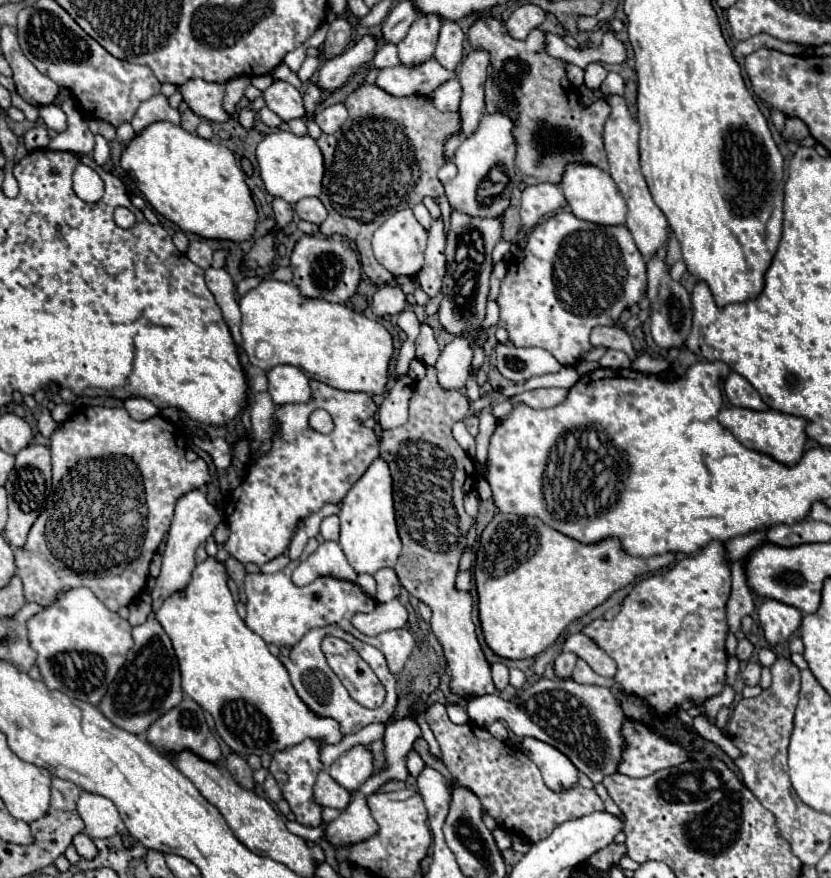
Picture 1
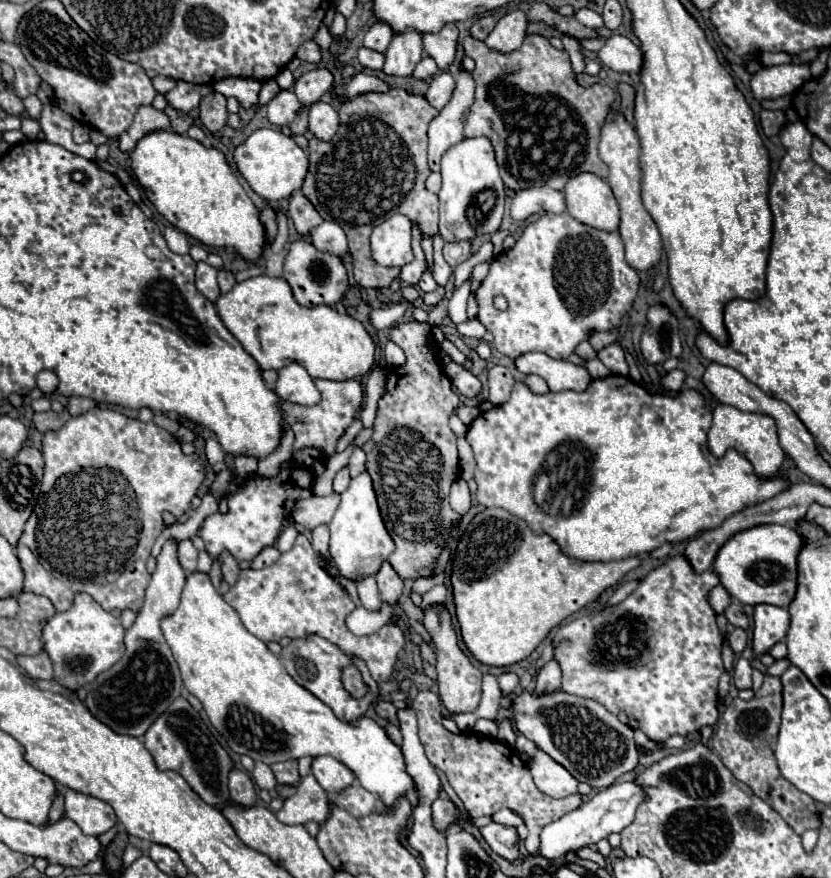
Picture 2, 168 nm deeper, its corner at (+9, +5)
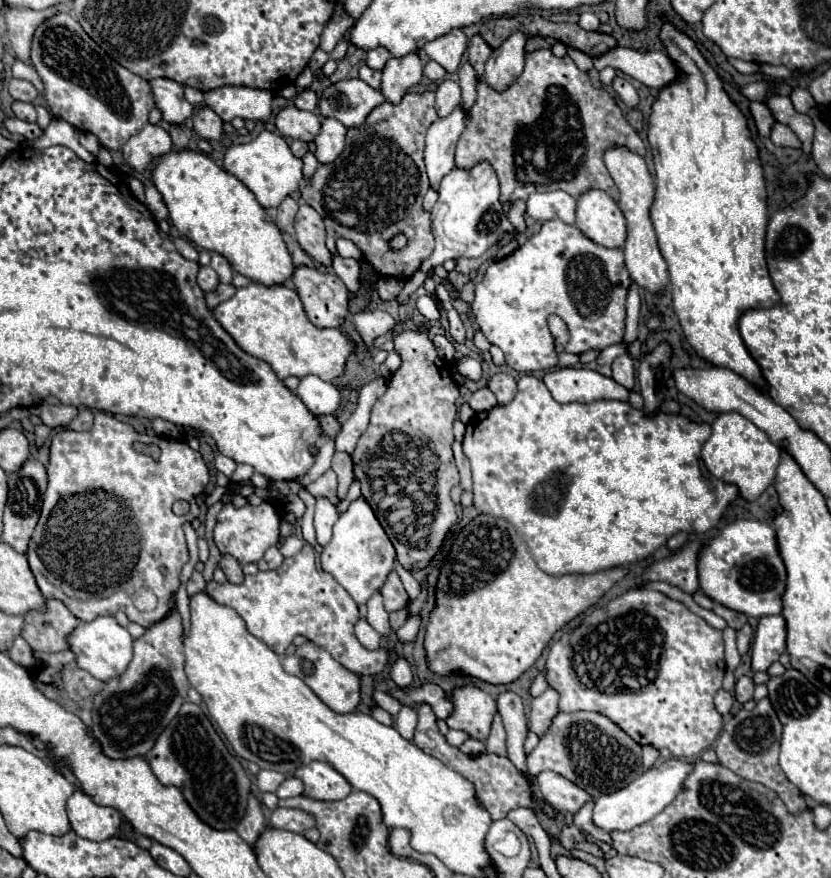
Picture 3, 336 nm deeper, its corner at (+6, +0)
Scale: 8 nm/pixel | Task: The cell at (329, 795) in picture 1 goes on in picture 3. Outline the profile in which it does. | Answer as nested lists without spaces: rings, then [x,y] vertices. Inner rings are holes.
[[[277,807],[269,819],[269,827],[287,829],[291,833],[303,833],[305,829],[315,827],[315,819],[299,809],[281,809]]]

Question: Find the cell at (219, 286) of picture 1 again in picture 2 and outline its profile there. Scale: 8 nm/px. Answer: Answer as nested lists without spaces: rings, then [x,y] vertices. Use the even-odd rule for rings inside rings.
[[[198,262],[196,268],[196,288],[210,300],[216,302],[216,298],[220,298],[220,286],[218,286],[218,270],[206,262]]]

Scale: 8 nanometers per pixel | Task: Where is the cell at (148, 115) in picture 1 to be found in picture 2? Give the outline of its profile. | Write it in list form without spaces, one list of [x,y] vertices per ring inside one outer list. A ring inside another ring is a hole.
[[[140,106],[130,128],[124,134],[120,134],[120,140],[118,140],[120,150],[130,152],[130,150],[134,150],[136,142],[144,134],[148,134],[152,130],[168,130],[168,128],[170,128],[170,120],[162,110],[156,110],[154,106]]]

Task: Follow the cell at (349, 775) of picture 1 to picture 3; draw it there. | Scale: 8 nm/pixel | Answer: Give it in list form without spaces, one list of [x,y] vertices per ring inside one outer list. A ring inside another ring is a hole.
[[[311,761],[307,765],[301,765],[295,771],[295,777],[303,781],[303,795],[311,799],[337,801],[345,799],[351,793],[351,785],[347,783],[347,779],[323,761]]]

